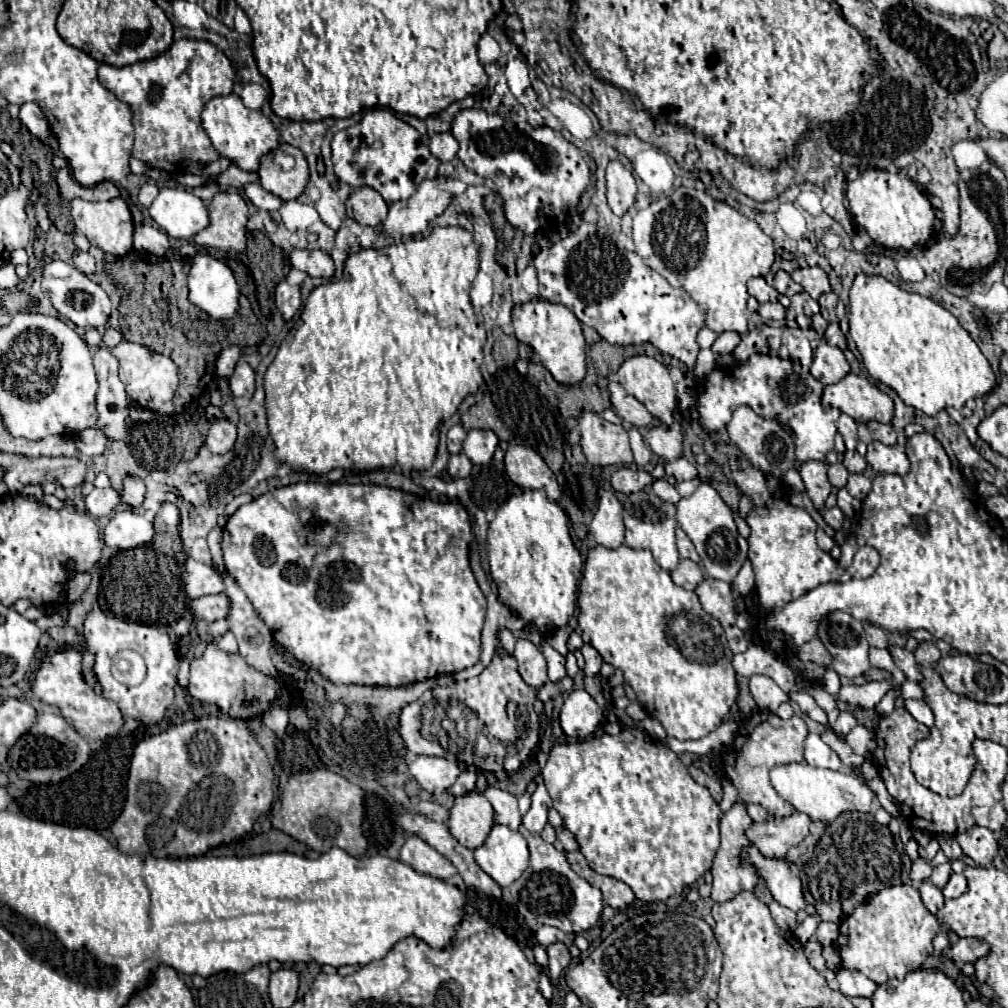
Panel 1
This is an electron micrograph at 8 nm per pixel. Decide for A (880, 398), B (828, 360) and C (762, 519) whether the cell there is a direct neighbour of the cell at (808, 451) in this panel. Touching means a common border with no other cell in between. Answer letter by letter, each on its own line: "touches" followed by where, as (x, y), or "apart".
A: touches (827, 406)
B: touches (815, 378)
C: apart

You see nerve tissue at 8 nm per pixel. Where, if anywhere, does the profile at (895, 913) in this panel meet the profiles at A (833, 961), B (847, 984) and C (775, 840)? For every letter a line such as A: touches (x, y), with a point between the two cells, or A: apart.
A: touches (839, 955)
B: touches (861, 973)
C: apart

